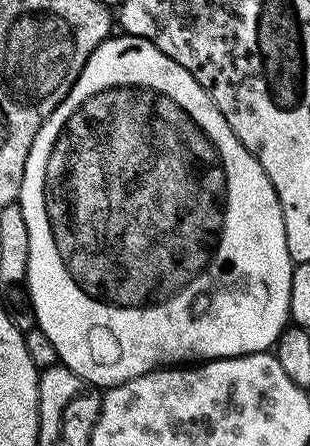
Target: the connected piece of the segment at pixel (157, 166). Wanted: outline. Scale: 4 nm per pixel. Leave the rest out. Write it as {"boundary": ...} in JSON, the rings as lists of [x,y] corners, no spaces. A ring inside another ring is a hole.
{"boundary":[[[120,33],[105,39],[90,53],[70,93],[44,118],[34,145],[30,145],[18,202],[30,233],[26,290],[36,315],[36,327],[54,345],[59,362],[87,383],[95,383],[97,388],[115,387],[148,371],[173,365],[268,351],[275,348],[284,328],[289,326],[294,264],[286,249],[286,225],[270,177],[266,177],[262,165],[238,141],[230,125],[226,125],[226,117],[218,113],[206,89],[182,65],[142,37]]]}

